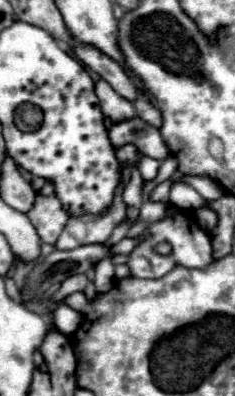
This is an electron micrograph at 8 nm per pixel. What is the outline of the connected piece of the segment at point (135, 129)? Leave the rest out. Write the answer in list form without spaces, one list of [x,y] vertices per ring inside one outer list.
[[[131,117],[129,121],[119,121],[109,129],[109,139],[115,147],[121,145],[135,145],[143,155],[153,159],[165,159],[169,157],[169,147],[163,143],[163,137],[157,127],[141,121],[141,117]]]

